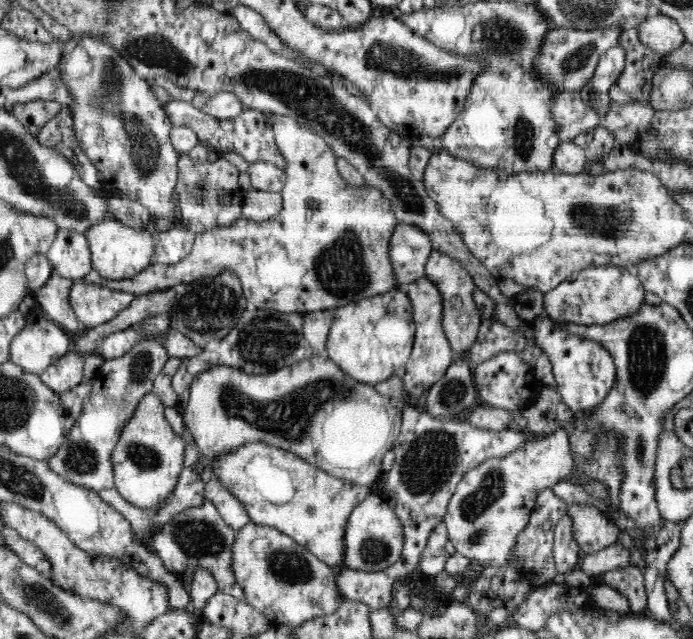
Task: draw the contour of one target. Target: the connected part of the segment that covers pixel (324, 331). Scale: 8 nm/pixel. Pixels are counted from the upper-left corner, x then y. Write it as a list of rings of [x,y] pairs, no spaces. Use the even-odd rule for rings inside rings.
[[[332,309],[303,313],[303,337],[309,342],[314,356],[325,355],[327,339],[335,318]]]

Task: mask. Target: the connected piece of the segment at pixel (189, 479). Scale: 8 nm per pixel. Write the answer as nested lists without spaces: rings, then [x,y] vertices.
[[[194,464],[184,468],[177,480],[175,489],[168,498],[168,502],[154,513],[152,519],[154,526],[161,529],[161,526],[178,511],[200,506],[206,499],[204,496],[205,480],[205,474],[197,473]]]

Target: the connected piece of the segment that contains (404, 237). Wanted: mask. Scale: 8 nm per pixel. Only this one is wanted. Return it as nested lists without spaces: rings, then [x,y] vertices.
[[[397,223],[389,240],[388,254],[398,288],[403,289],[425,276],[425,266],[432,251],[433,244],[426,233],[416,226]]]

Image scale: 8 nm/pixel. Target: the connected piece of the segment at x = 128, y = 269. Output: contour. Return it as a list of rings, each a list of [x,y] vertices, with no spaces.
[[[111,218],[89,226],[84,233],[91,250],[92,268],[105,279],[129,279],[142,272],[154,259],[155,241],[146,228],[135,229]]]

